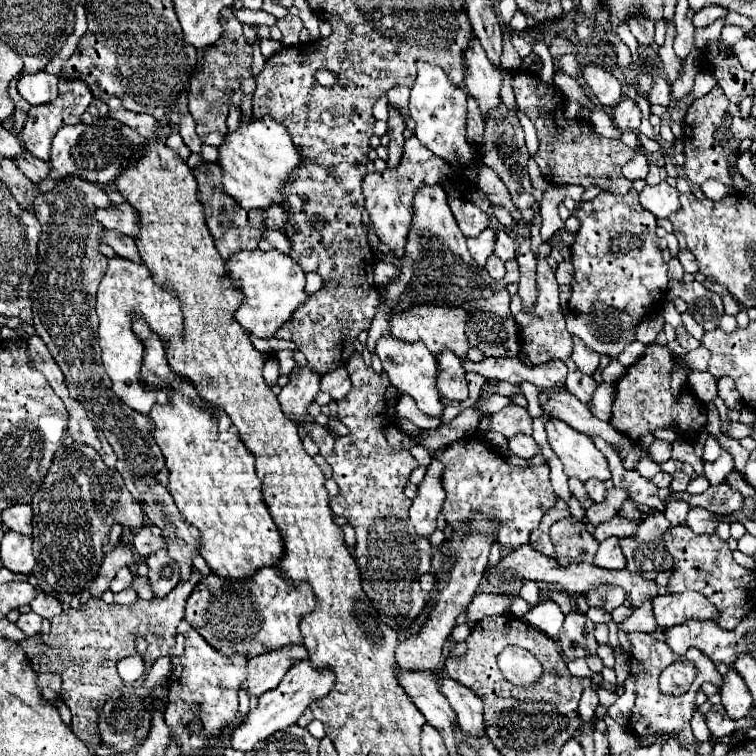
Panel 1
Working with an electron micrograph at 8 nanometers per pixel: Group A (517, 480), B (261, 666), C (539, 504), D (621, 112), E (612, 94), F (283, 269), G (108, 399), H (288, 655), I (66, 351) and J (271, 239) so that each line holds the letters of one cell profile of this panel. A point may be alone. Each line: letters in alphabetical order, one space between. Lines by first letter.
A C
B H
D
E
F
G I
J

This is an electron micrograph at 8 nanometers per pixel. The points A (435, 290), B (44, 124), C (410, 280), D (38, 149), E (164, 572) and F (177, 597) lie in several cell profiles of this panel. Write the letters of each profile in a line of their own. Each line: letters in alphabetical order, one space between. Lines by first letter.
A C
B D
E
F

